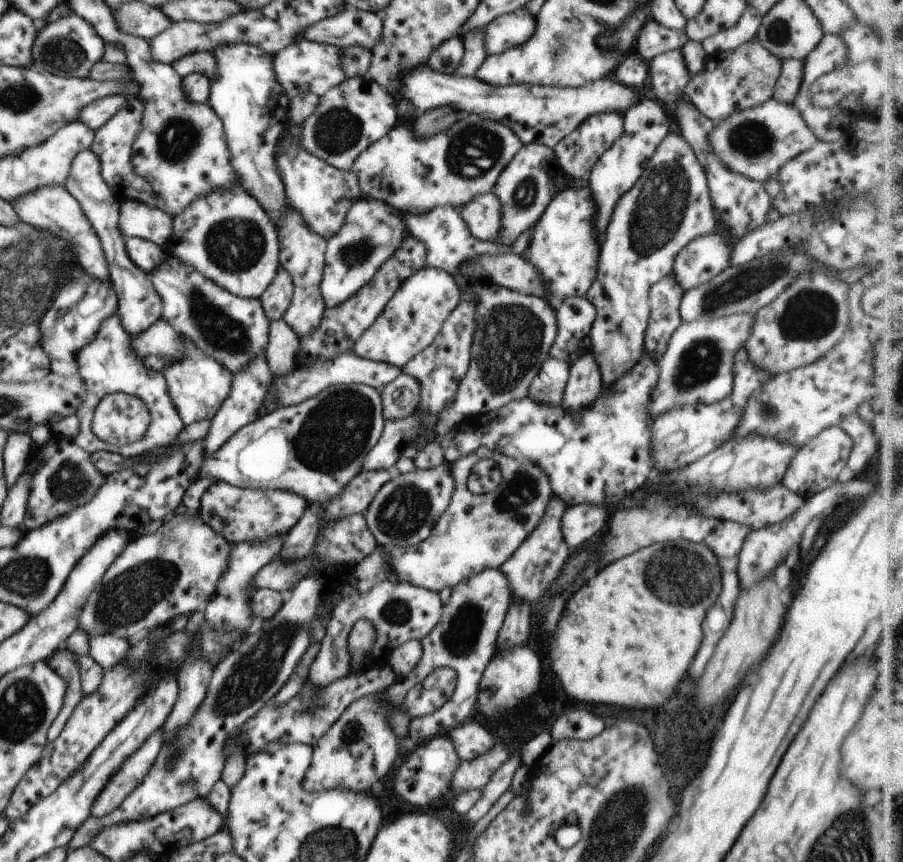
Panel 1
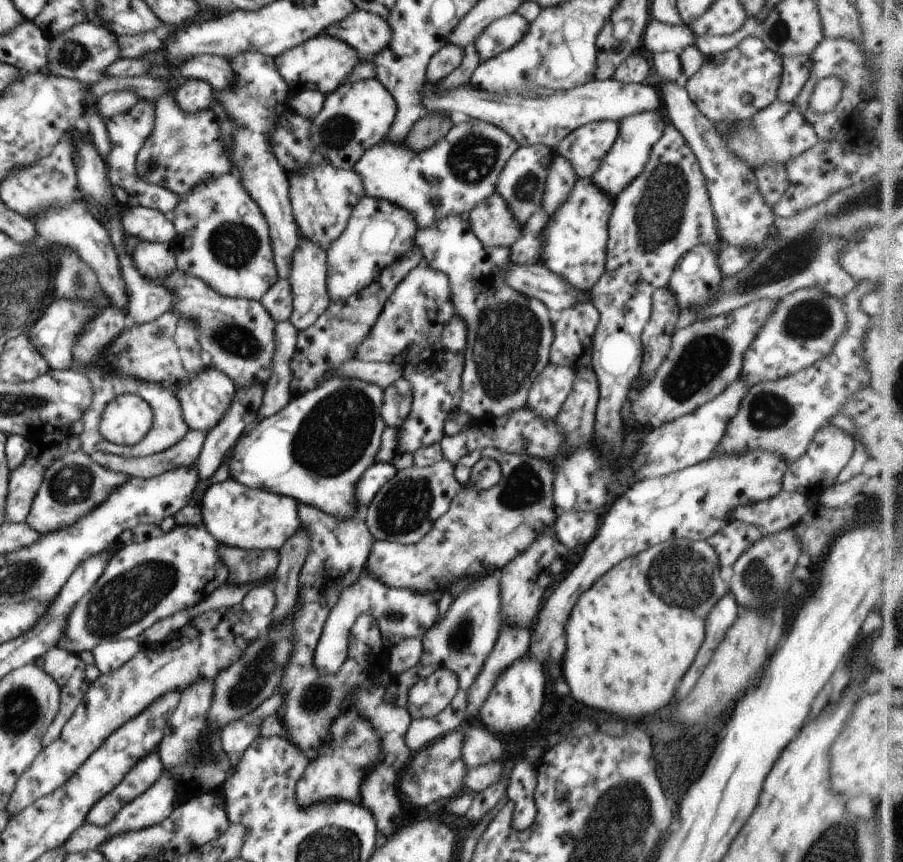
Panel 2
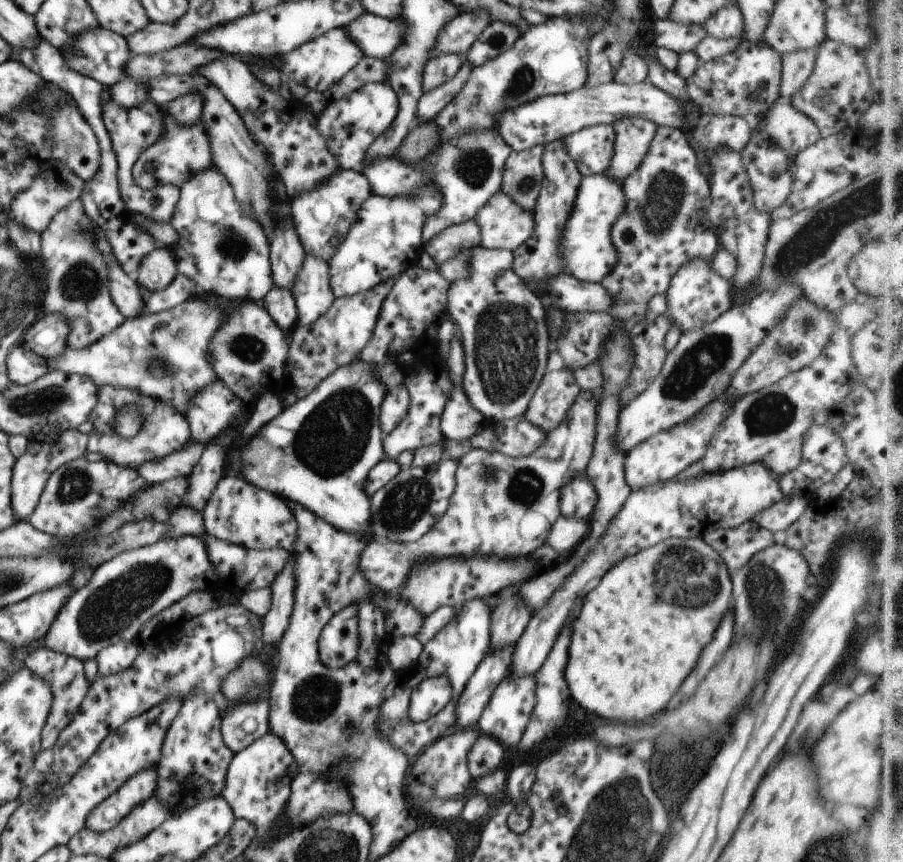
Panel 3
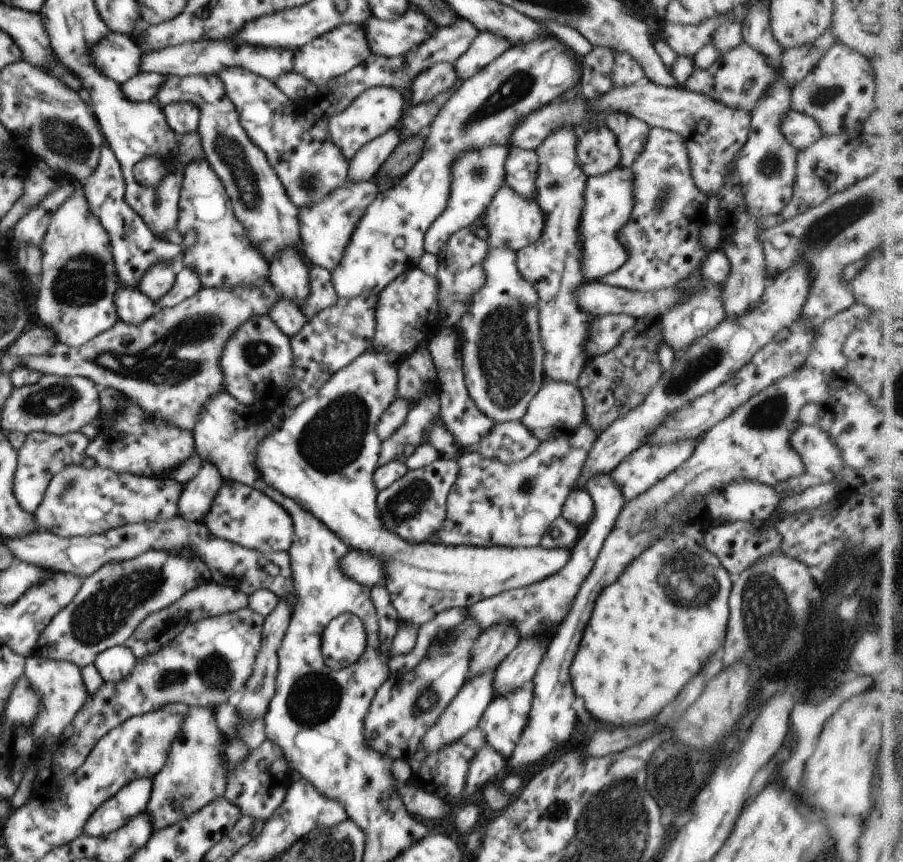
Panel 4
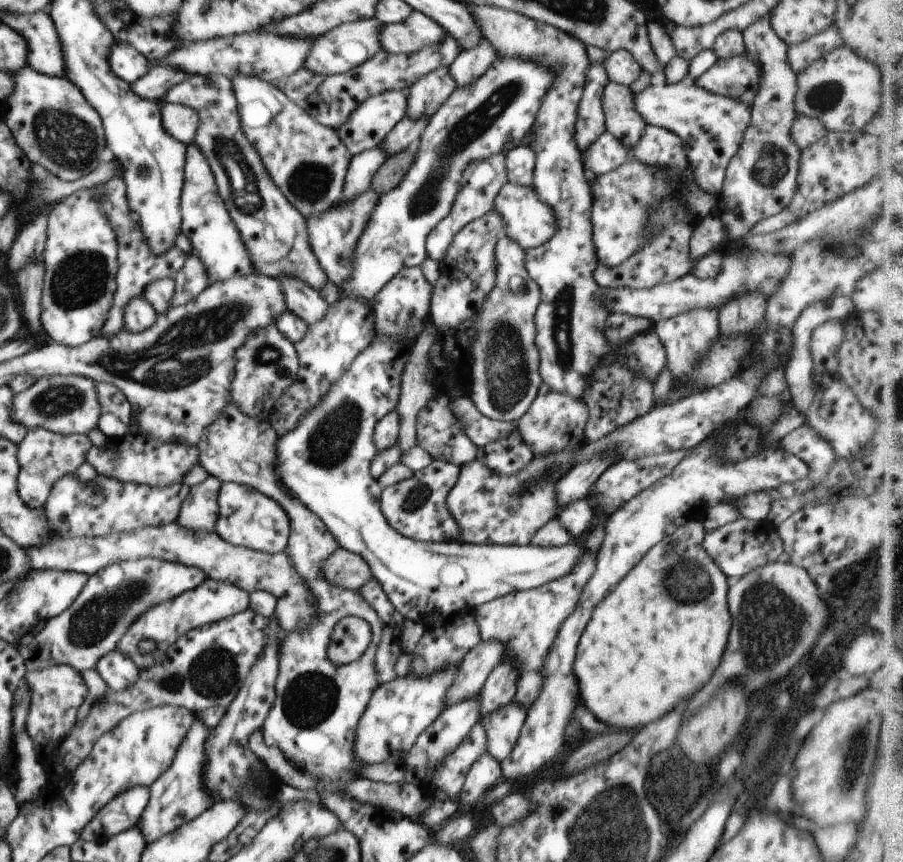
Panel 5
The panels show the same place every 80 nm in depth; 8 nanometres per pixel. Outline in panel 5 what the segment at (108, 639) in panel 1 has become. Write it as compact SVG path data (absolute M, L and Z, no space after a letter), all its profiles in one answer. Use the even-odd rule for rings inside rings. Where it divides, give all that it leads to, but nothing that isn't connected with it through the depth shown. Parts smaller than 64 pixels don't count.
M117 650L110 651L98 662L96 669L110 691L122 692L130 688L139 678L140 669Z

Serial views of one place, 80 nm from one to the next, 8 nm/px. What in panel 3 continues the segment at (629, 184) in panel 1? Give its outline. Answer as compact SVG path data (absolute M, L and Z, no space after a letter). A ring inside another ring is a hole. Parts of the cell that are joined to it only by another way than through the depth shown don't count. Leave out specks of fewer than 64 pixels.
M634 117L615 120L612 126L615 130L614 154L609 169L604 173L624 182L625 178L638 168L646 156L658 126L652 121Z

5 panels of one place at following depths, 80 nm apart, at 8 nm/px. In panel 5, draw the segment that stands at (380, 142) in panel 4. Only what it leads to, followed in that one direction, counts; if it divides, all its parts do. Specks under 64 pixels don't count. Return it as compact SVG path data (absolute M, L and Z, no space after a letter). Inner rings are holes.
M379 145L353 155L345 176L339 204L346 205L357 196L360 196L361 193L370 189L376 171L387 158L388 154L382 151Z

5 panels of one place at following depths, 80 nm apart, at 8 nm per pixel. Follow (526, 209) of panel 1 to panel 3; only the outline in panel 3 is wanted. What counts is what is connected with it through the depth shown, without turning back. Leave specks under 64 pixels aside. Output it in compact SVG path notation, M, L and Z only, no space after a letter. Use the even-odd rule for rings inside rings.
M543 147L512 151L506 159L501 190L508 193L522 208L533 210L543 179Z

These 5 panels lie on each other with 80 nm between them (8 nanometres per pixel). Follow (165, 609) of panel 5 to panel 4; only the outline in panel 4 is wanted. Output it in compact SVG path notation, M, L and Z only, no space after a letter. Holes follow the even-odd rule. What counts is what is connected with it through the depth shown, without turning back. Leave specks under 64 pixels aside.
M210 582L202 583L200 586L189 590L182 598L165 606L164 609L150 613L140 625L134 629L124 646L131 650L131 653L138 659L144 659L146 655L158 652L166 646L173 638L180 634L187 624L201 621L210 617L231 613L249 606L249 595L238 588Z

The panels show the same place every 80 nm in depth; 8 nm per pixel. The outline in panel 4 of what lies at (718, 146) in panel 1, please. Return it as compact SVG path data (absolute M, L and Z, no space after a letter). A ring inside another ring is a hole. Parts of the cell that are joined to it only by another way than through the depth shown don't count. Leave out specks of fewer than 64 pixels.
M794 109L782 119L781 131L798 152L812 146L823 135L815 118Z

